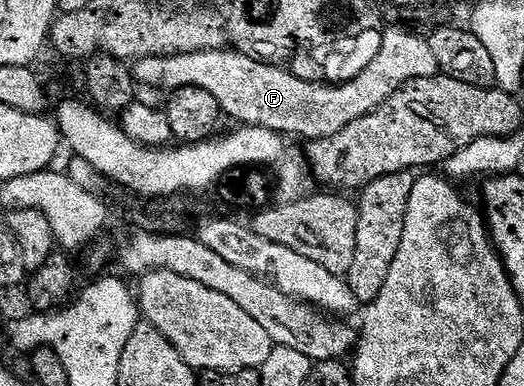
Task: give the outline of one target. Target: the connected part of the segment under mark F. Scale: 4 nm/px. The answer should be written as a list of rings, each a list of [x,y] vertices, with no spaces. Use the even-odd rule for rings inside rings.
[[[405,28],[400,29],[386,29],[380,35],[381,47],[378,48],[377,55],[350,82],[345,82],[342,86],[320,86],[317,82],[304,82],[301,79],[304,77],[292,69],[282,68],[277,64],[258,62],[256,58],[238,54],[229,48],[200,50],[190,54],[172,54],[166,58],[163,56],[139,58],[132,63],[131,71],[138,87],[150,86],[153,90],[165,90],[164,92],[172,92],[188,86],[203,88],[203,92],[207,92],[217,101],[222,115],[229,117],[230,114],[241,126],[258,126],[273,130],[282,136],[298,134],[299,137],[305,138],[304,140],[316,140],[331,136],[347,128],[351,120],[359,120],[359,116],[367,116],[371,111],[377,110],[379,104],[386,102],[403,84],[416,78],[437,77],[439,73],[437,61],[431,53],[428,41],[416,32],[410,32]]]

